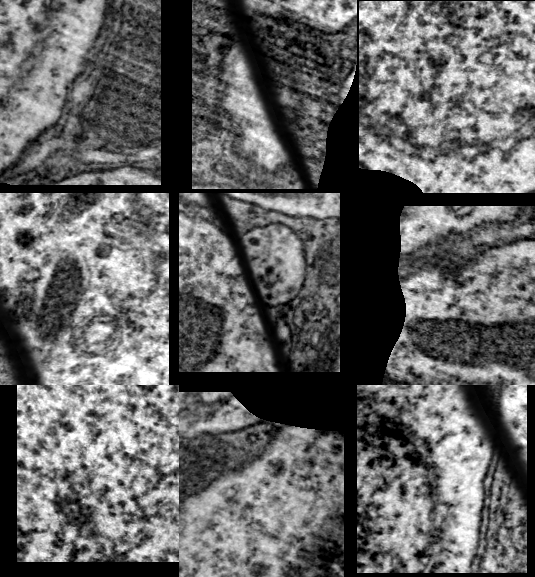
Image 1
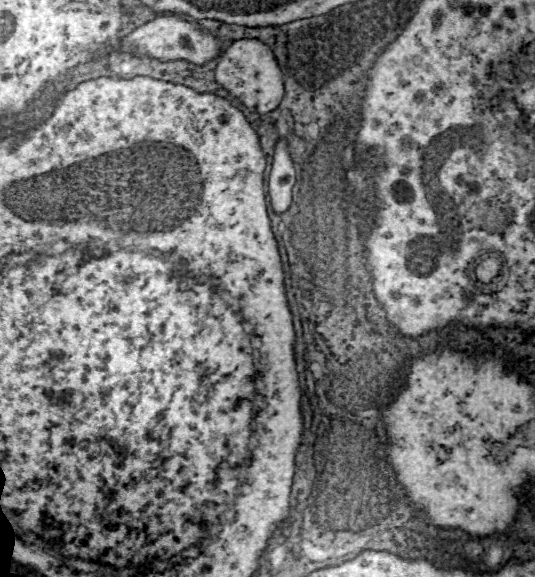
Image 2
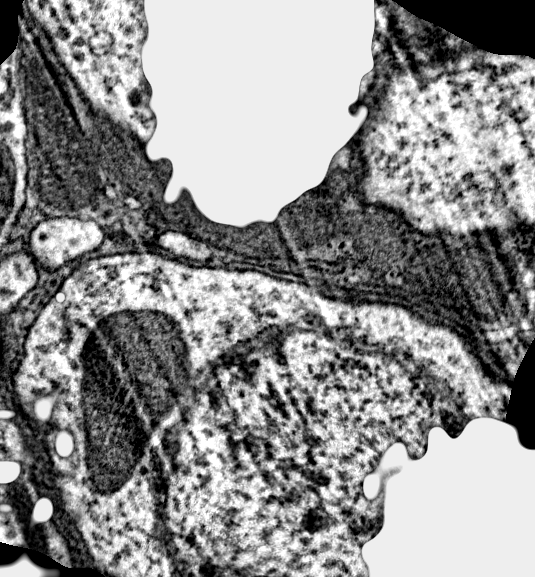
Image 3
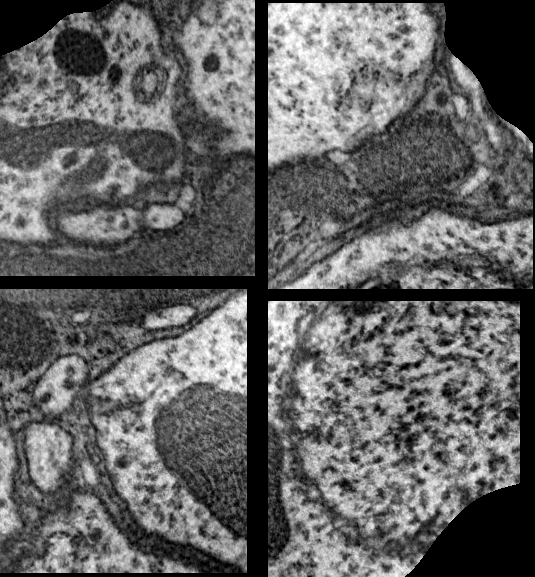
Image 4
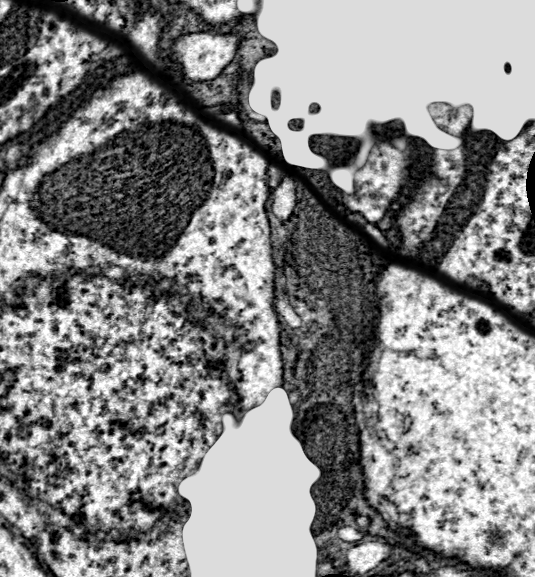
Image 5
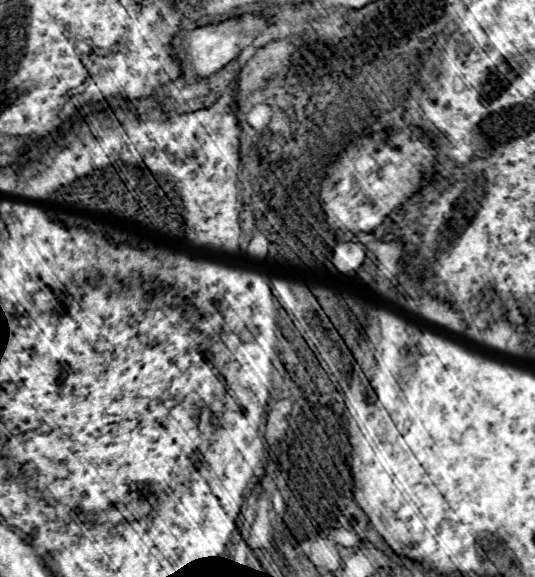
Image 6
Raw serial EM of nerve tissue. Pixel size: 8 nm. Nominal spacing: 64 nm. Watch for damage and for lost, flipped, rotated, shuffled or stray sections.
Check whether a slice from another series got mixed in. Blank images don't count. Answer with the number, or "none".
none

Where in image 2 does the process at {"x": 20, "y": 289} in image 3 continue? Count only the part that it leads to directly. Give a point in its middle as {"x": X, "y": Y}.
{"x": 169, "y": 38}

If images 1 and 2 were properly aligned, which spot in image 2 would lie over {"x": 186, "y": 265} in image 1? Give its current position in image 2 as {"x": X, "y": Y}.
{"x": 139, "y": 119}

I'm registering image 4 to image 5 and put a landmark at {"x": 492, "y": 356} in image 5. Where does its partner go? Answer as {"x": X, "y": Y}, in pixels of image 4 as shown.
{"x": 232, "y": 43}

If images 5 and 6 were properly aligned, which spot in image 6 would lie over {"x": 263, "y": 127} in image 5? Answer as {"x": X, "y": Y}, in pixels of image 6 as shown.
{"x": 258, "y": 134}

